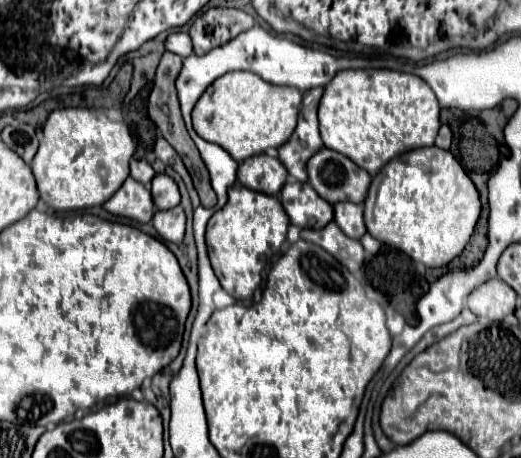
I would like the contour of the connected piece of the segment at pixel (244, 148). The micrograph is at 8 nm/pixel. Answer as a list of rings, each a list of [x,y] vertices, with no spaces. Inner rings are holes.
[[[251,71],[227,73],[211,83],[193,107],[193,129],[209,143],[227,149],[241,163],[269,147],[279,147],[291,137],[301,107],[301,91],[295,87],[273,85]]]

